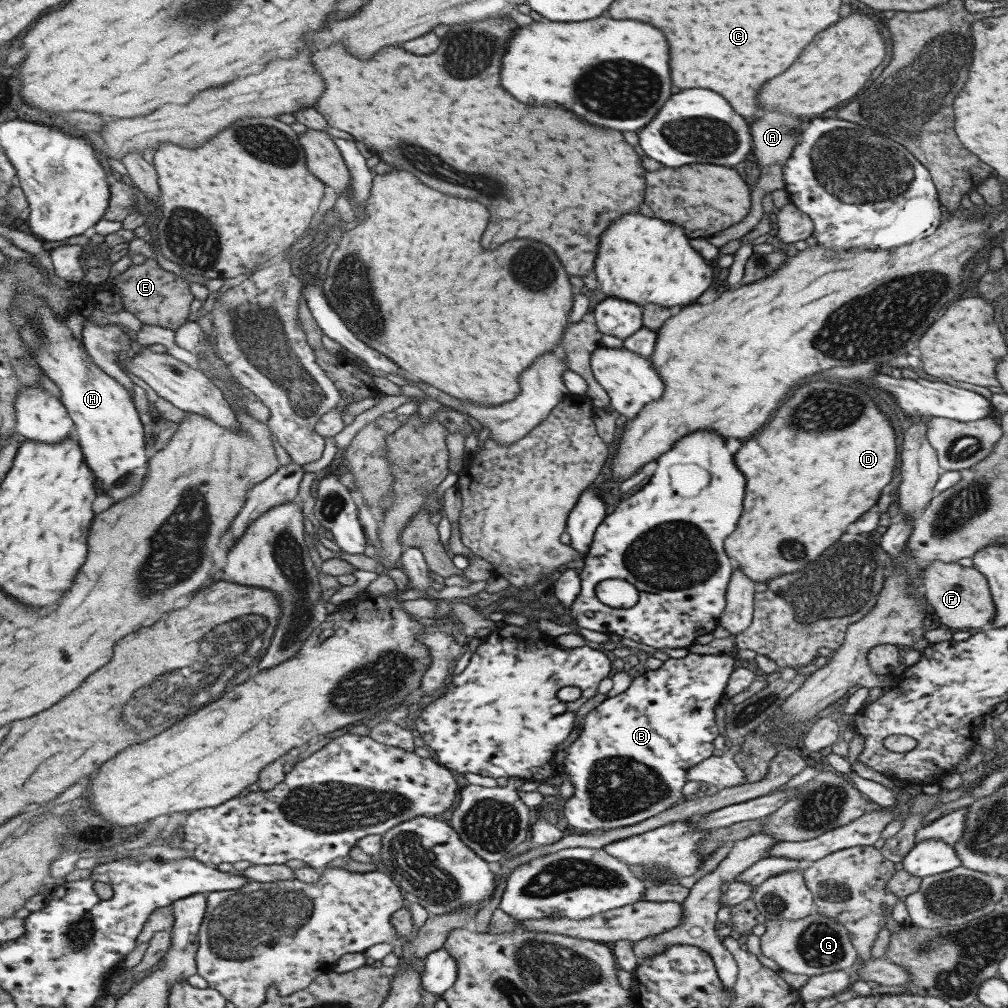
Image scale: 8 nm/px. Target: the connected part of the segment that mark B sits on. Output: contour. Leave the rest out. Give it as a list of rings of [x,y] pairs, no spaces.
[[[688,652],[683,658],[675,659],[669,657],[663,661],[661,666],[657,669],[643,671],[641,675],[632,678],[629,686],[627,686],[623,692],[613,697],[606,696],[599,706],[587,712],[585,717],[583,717],[581,733],[571,742],[568,749],[565,750],[565,760],[557,765],[557,773],[555,773],[559,774],[559,776],[563,773],[567,773],[570,777],[569,781],[571,781],[571,785],[573,785],[573,794],[564,801],[562,809],[565,822],[575,828],[575,830],[581,830],[582,833],[601,832],[621,826],[637,824],[673,806],[682,796],[681,788],[687,781],[687,778],[685,778],[685,775],[687,775],[686,771],[689,770],[689,768],[695,767],[704,759],[709,758],[709,756],[712,756],[714,750],[712,742],[718,735],[714,718],[714,708],[717,704],[725,700],[724,690],[728,676],[736,666],[737,659],[733,659],[725,654],[694,654]]]

